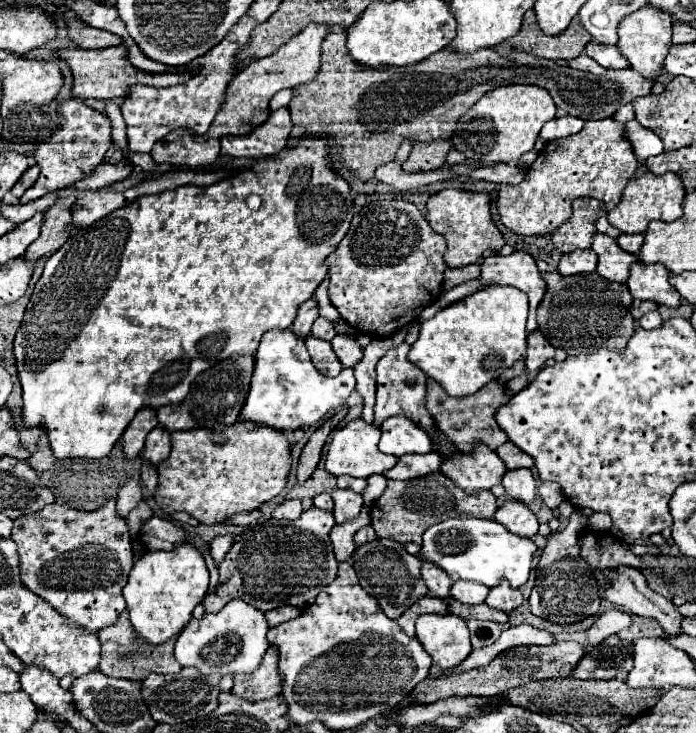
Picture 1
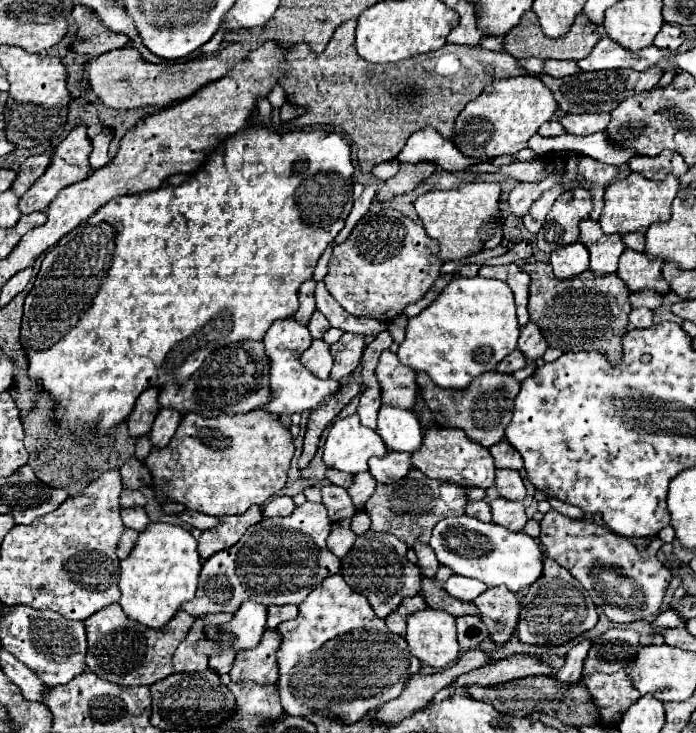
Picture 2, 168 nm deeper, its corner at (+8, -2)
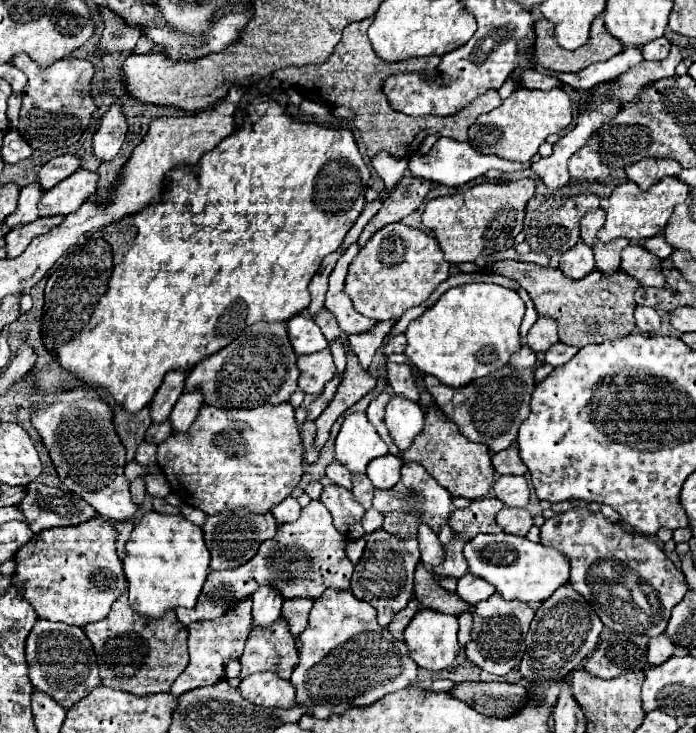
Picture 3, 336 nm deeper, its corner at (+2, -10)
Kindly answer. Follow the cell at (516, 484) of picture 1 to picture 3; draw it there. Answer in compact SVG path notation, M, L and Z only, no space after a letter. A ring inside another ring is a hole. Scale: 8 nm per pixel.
M500 476L498 482L494 482L492 490L496 498L506 506L524 508L530 502L530 488L524 476Z

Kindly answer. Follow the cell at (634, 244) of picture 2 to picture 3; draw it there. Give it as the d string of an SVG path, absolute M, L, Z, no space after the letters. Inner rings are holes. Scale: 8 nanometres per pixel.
M652 236L652 238L644 240L642 244L644 244L644 248L648 248L652 254L656 254L662 260L674 252L674 248L664 240L664 236Z

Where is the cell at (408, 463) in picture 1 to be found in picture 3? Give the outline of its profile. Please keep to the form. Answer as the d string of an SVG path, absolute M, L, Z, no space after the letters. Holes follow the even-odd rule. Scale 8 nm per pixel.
M380 456L368 464L366 476L374 484L374 488L392 488L400 480L400 468L402 460L398 456Z

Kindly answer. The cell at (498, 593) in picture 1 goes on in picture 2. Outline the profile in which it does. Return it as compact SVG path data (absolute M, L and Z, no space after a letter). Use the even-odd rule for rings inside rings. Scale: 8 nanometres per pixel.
M496 586L482 592L474 604L480 610L480 618L486 624L490 638L496 642L496 646L502 646L516 630L520 602L508 588Z

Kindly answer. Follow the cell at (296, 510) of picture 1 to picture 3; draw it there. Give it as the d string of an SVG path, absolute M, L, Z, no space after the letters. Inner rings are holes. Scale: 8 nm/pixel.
M288 496L286 500L282 500L280 504L274 504L272 510L270 510L276 518L278 524L284 524L284 522L294 522L298 516L300 516L300 504L296 498Z

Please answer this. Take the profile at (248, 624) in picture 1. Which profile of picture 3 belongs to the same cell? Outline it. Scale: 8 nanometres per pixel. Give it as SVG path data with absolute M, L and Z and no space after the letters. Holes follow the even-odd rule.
M260 588L252 594L254 600L254 608L252 608L252 616L254 616L254 626L270 626L272 622L276 622L280 618L282 612L282 604L284 598L280 594L276 594L274 588Z

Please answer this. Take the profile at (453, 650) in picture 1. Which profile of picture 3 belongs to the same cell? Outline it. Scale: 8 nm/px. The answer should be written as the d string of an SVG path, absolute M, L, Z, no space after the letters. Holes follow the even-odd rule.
M422 608L408 624L408 628L404 630L404 642L408 644L410 650L410 658L426 670L444 670L450 668L454 658L458 656L458 640L456 640L456 632L458 632L458 620L456 616L450 614L442 614L430 608Z

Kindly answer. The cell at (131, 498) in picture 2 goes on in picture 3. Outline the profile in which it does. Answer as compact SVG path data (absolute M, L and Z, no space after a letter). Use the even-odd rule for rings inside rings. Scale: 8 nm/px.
M136 478L130 482L130 494L132 494L132 500L136 504L142 504L144 496L146 496L146 484L144 484L144 478Z

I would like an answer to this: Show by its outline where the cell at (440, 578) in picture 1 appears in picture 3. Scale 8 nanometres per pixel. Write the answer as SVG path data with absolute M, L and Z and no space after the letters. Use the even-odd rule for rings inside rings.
M420 524L420 528L418 528L418 542L420 542L422 562L426 566L434 568L444 560L444 550L438 540L438 534L432 528L428 528L426 524Z

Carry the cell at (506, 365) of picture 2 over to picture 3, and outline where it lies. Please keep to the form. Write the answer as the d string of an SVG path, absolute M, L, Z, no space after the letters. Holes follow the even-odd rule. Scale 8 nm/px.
M522 346L520 350L516 350L516 352L512 354L510 364L512 364L514 368L532 368L532 366L536 366L536 354L532 352L532 348Z

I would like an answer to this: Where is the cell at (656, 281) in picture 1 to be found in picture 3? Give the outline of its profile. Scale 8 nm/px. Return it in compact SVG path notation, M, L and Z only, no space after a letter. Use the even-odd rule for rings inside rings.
M630 244L622 252L622 272L634 276L644 286L664 286L666 280L660 270L662 260L640 244Z

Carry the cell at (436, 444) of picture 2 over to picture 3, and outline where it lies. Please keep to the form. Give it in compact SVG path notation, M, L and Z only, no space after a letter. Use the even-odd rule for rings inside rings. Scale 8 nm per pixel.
M438 407L434 408L434 412L435 416L432 416L431 412L425 415L424 428L420 430L420 436L416 436L416 440L412 442L408 452L402 452L402 460L424 466L432 474L432 478L442 488L446 488L452 496L462 496L468 500L484 498L484 494L496 482L496 470L492 468L492 460L490 460L492 456L490 456L488 446L470 442L468 438L464 438L458 432L456 424L447 420Z

